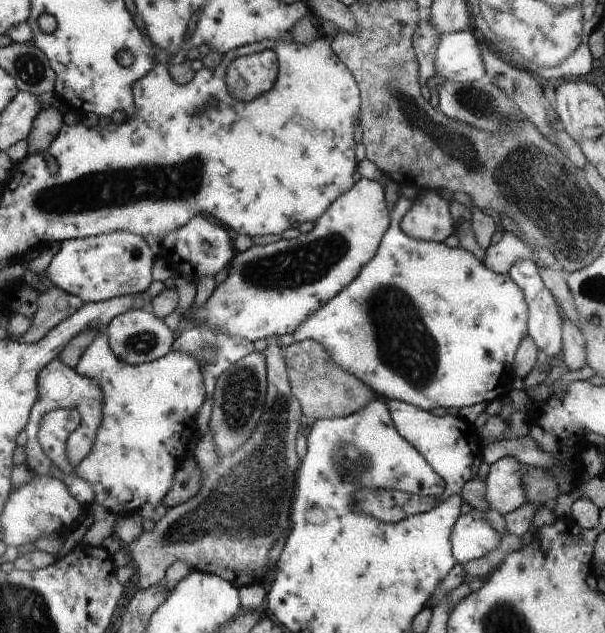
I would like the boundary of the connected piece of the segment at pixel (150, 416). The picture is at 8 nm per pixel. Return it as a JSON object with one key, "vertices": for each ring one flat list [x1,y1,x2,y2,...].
{"vertices":[[104,330,98,331,74,367,77,375,81,375,89,381,95,381,103,393,101,427,97,429,93,447,91,447,89,455,77,465,77,469,73,469,69,465,67,455,65,455,67,438,71,437,80,426,81,418,77,409,56,409,45,413,45,417,41,419,38,440,42,450,49,457,49,461,57,469,61,469,61,473,83,477,93,487,95,503,107,508,116,516,137,512,145,503,151,503,157,507,173,487,175,471,178,470,181,461,186,458,188,453,187,443,197,437,196,418,206,396,201,367,208,363,215,363,215,357,217,357,217,351,214,346,205,346,203,360,193,359,189,353,170,351,157,361,151,361,145,365,129,365,115,357,109,345,107,333]]}

